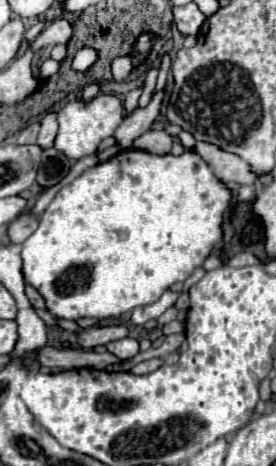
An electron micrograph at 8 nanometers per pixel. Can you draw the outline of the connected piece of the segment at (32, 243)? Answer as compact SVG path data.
M126 150L116 154L112 160L104 164L96 164L94 168L86 170L80 174L76 180L70 184L62 186L46 212L40 216L40 226L38 230L22 244L22 260L24 260L24 278L30 286L34 286L40 296L46 300L46 308L50 314L56 318L68 318L68 320L78 320L78 318L118 318L124 312L130 312L136 306L146 306L158 300L166 288L170 288L176 282L184 282L194 268L202 266L210 250L218 244L222 238L222 216L228 210L228 204L232 200L230 190L212 174L212 170L206 166L206 162L196 154L196 152L184 152L182 156L154 156L144 150Z

